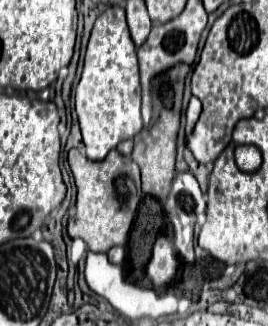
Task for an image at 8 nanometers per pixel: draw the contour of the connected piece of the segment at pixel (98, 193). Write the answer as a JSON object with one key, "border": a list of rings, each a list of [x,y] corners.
{"border":[[[78,148],[68,152],[68,164],[78,188],[76,214],[68,222],[70,238],[82,238],[92,252],[108,252],[112,246],[126,246],[136,208],[142,200],[138,166],[130,156],[122,156],[118,150],[112,150],[104,160],[94,162]]]}

